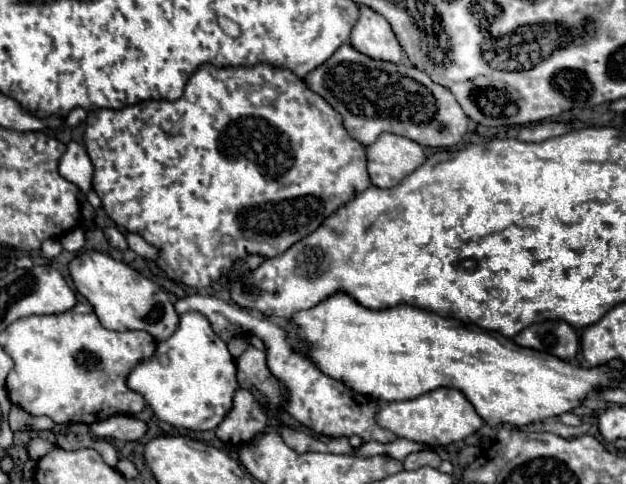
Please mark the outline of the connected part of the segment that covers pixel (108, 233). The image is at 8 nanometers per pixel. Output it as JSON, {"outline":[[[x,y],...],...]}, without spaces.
{"outline":[[[105,227],[103,233],[105,233],[105,237],[107,237],[107,241],[109,241],[109,245],[111,245],[113,249],[117,249],[117,251],[125,251],[125,249],[127,249],[125,233],[119,231],[117,227]]]}

